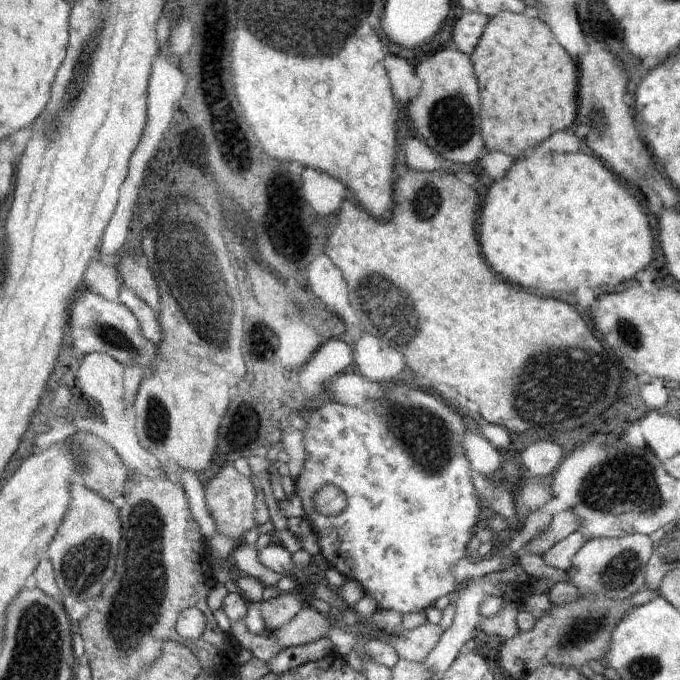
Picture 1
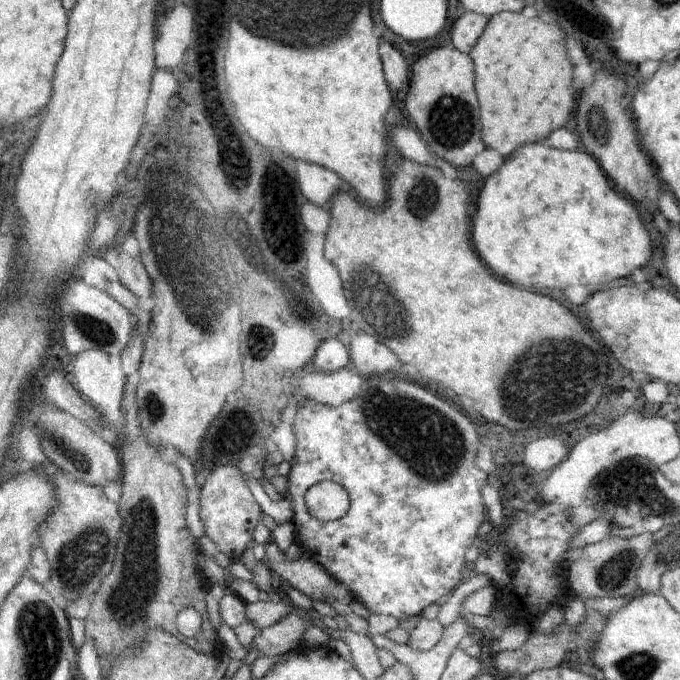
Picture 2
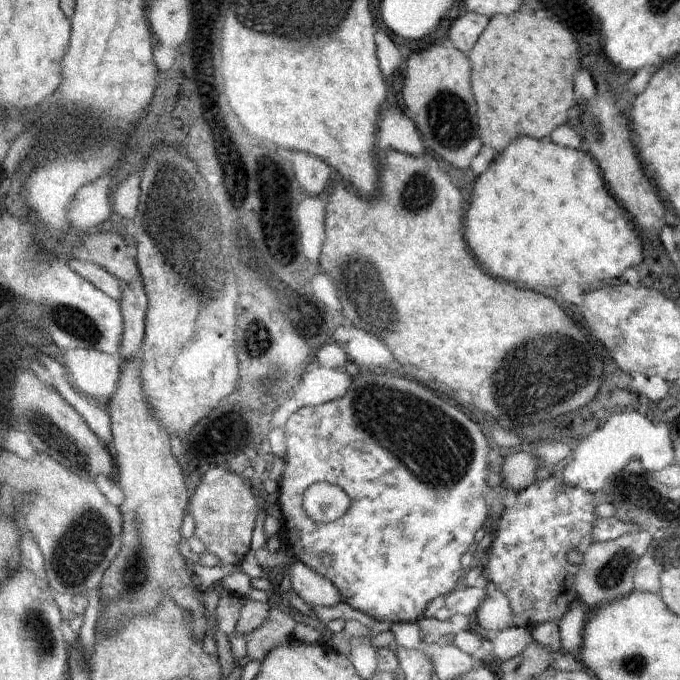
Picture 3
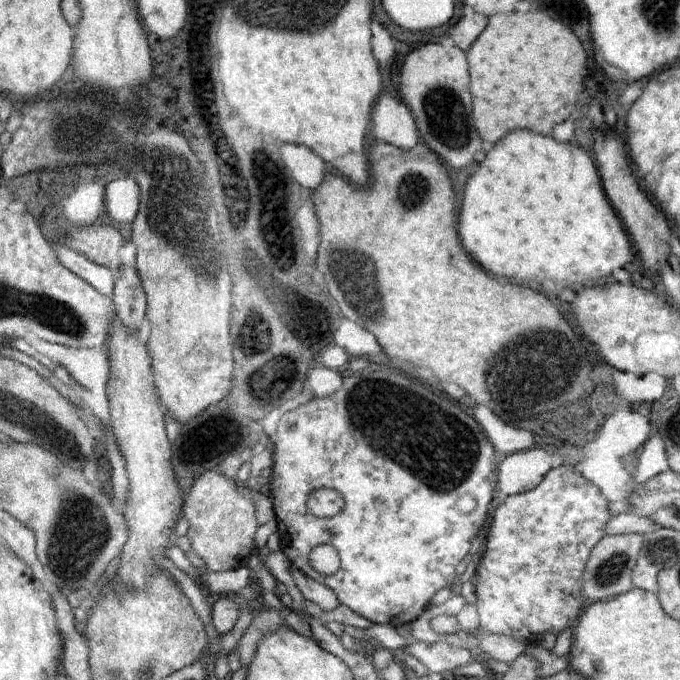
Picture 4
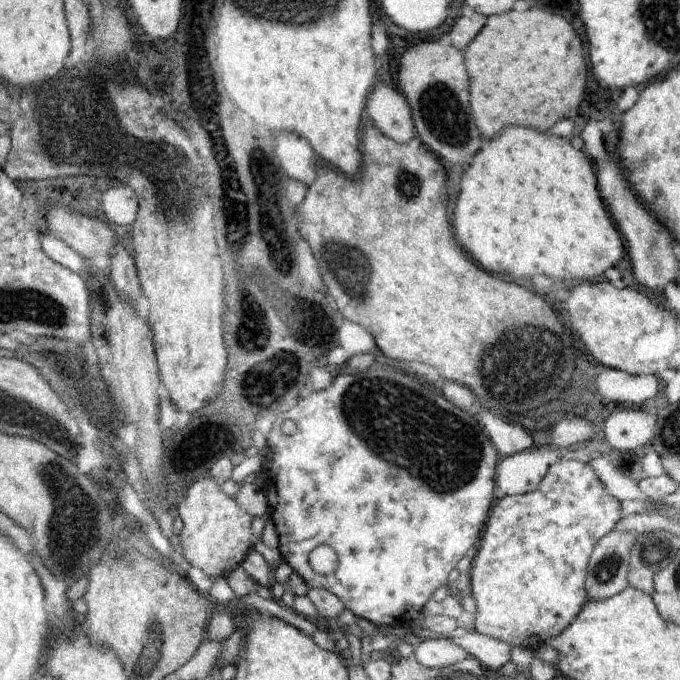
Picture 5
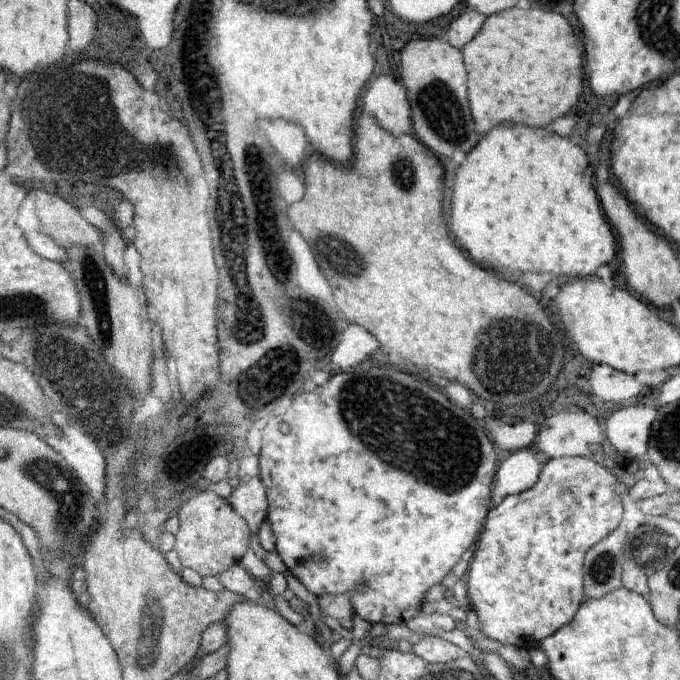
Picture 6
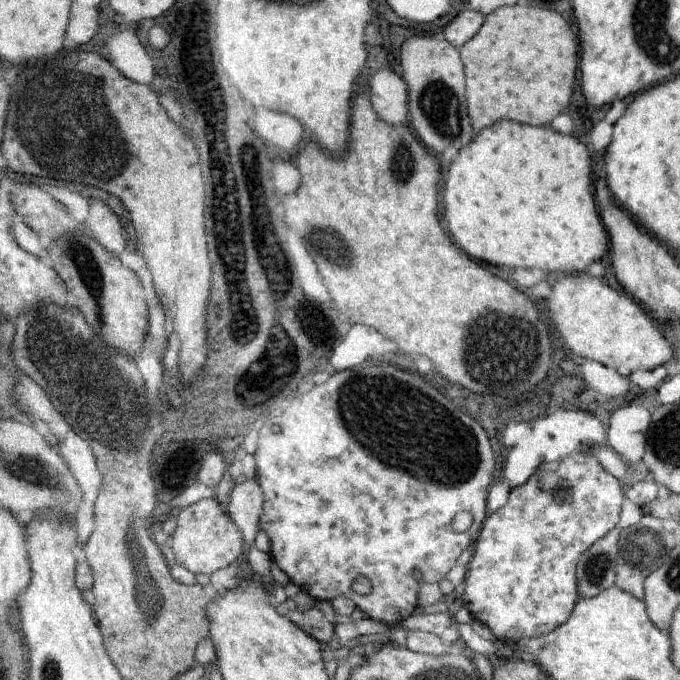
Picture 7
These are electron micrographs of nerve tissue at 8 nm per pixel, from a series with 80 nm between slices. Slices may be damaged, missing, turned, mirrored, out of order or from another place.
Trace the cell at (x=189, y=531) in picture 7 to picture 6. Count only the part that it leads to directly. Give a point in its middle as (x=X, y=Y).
(x=212, y=536)

